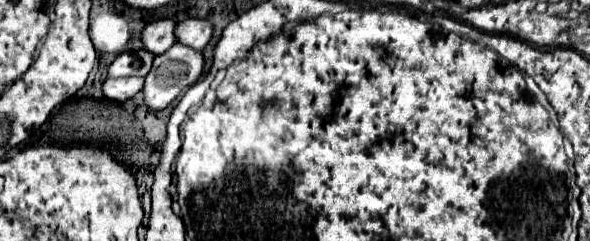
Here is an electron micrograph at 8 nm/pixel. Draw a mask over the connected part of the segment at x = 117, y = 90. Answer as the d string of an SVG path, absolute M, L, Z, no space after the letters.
M108 77L106 83L102 85L102 91L108 99L114 101L128 101L132 99L136 93L140 93L144 89L144 79L142 77Z

